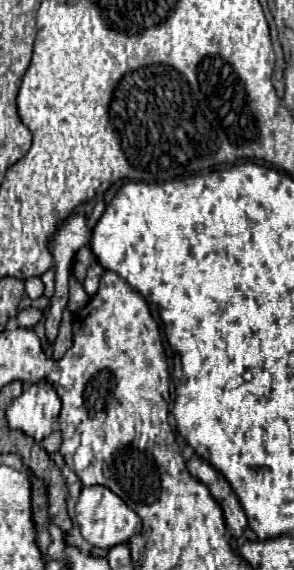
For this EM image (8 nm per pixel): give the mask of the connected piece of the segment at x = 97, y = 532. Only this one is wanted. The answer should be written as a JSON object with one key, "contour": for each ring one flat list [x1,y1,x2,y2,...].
{"contour":[[91,485,91,487,81,489,79,501,75,505,75,513,77,513,75,519,79,523,83,539,95,547,111,549,119,543,127,543,133,535,137,535,141,531,139,515,135,511,131,511,121,497,117,497,113,491,109,491,107,487,101,487,101,485]]}

